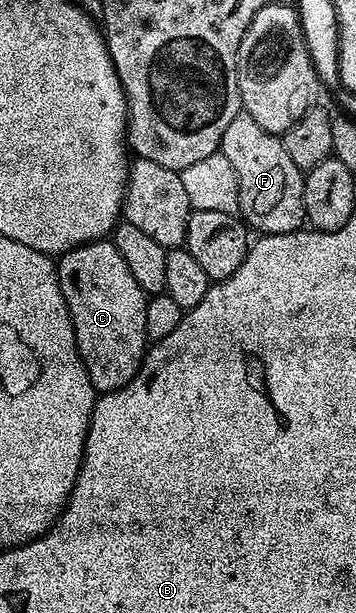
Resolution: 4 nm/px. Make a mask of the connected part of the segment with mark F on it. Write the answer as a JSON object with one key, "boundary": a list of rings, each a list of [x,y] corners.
{"boundary":[[[241,113],[229,121],[225,137],[221,137],[219,151],[229,157],[233,173],[237,173],[239,190],[238,214],[248,228],[259,230],[263,235],[280,235],[298,231],[304,226],[303,181],[304,172],[285,153],[285,145],[280,136],[269,133],[253,121],[246,113]]]}

